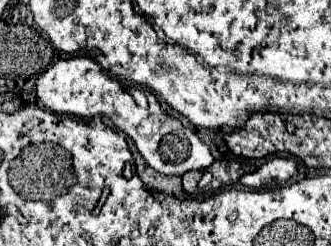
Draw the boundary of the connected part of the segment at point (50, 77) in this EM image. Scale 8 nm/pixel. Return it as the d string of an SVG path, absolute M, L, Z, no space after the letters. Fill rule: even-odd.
M73 56L49 66L49 70L43 72L37 80L37 96L47 110L58 114L75 114L79 118L93 118L95 114L109 116L114 125L135 142L143 160L159 174L181 176L189 170L203 170L213 162L209 148L191 130L183 128L181 122L169 116L159 106L155 94L147 92L149 108L146 111L139 108L131 98L131 94L123 90L121 83L107 78L101 72L101 66L91 58ZM77 94L81 94L81 100L77 100ZM163 130L165 130L165 136L163 136Z

